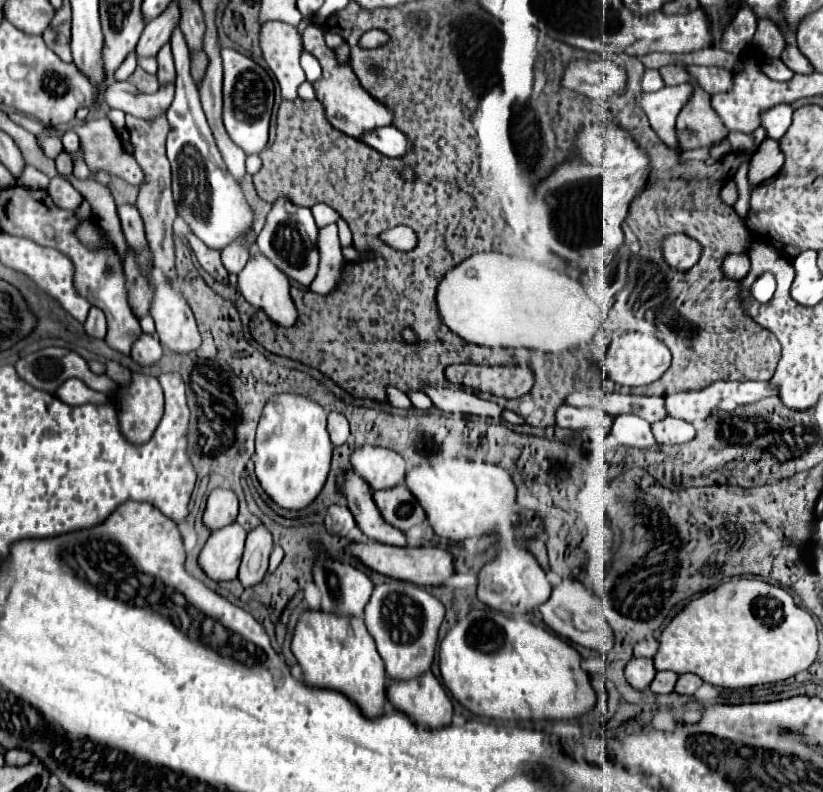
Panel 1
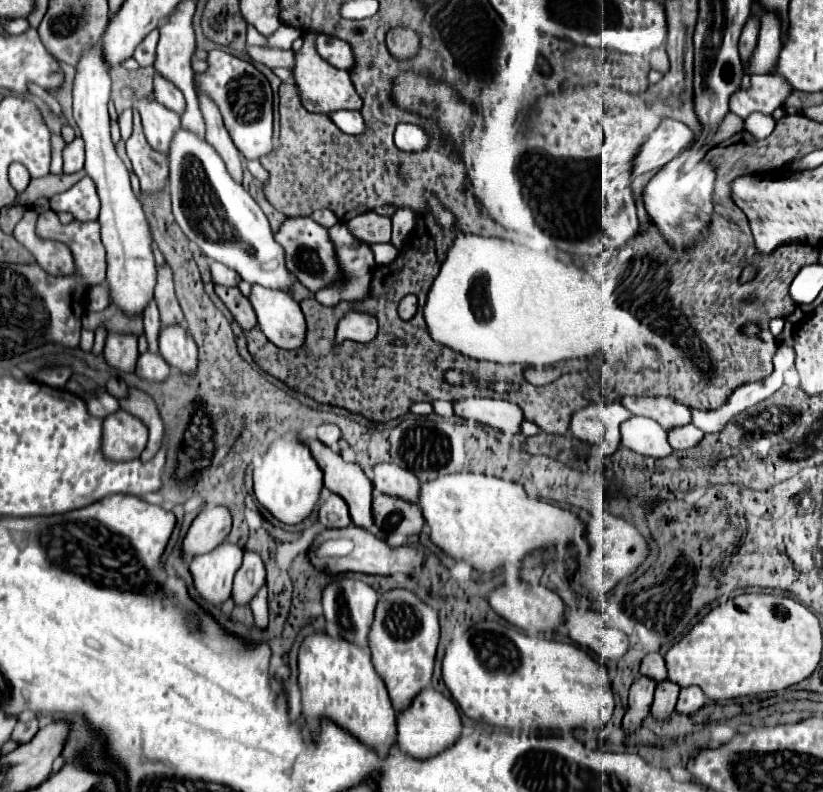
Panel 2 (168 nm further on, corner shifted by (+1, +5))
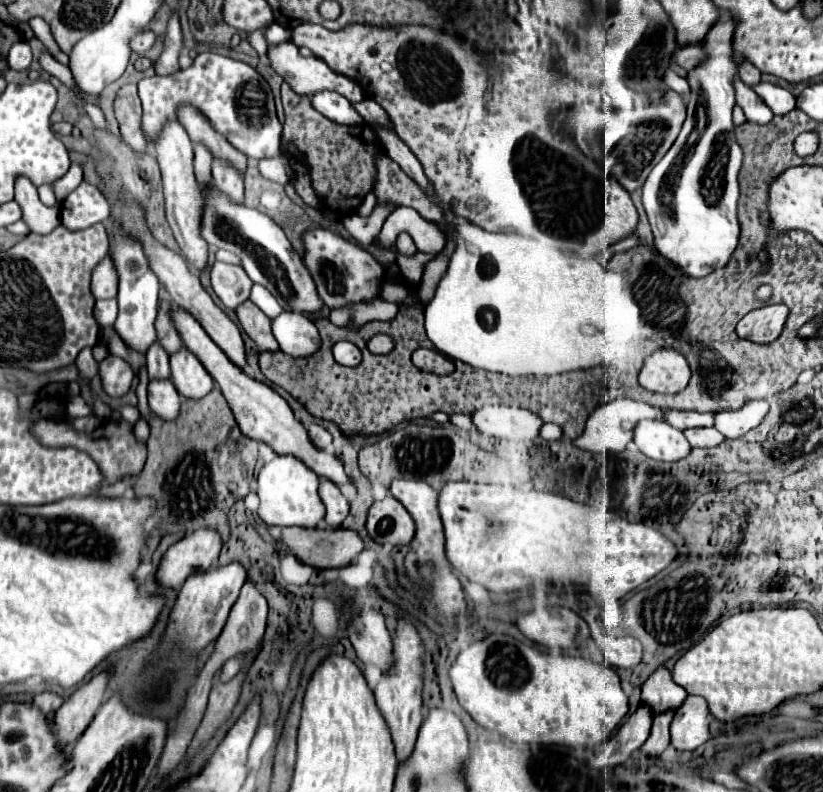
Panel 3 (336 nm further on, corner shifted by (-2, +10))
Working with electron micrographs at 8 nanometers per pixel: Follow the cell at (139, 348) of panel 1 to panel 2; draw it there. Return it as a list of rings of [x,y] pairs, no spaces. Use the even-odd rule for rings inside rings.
[[[144,353],[138,357],[138,365],[136,365],[136,375],[144,381],[152,381],[152,383],[162,383],[168,379],[170,373],[170,365],[160,357],[160,355],[152,355],[152,353]]]

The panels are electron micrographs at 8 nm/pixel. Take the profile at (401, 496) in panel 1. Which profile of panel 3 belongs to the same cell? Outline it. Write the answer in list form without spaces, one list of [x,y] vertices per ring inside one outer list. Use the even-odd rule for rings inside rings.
[[[387,496],[369,508],[367,532],[381,544],[409,544],[415,536],[415,522],[399,500]]]

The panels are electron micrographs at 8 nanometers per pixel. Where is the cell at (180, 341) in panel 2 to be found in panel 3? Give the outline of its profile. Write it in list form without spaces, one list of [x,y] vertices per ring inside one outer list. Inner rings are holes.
[[[187,346],[171,354],[171,380],[185,398],[205,396],[215,386],[211,374]]]

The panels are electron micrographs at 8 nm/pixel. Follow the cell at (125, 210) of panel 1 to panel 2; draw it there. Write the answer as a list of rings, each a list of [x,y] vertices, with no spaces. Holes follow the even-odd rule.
[[[152,301],[144,313],[144,335],[148,339],[148,351],[158,353],[158,335],[160,335],[160,319],[156,301]]]

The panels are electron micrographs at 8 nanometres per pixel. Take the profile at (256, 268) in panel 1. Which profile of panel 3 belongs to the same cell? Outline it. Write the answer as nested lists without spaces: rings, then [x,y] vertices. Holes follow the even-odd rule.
[[[283,310],[271,320],[271,328],[279,348],[291,356],[309,356],[319,348],[319,332],[315,324],[301,312]]]

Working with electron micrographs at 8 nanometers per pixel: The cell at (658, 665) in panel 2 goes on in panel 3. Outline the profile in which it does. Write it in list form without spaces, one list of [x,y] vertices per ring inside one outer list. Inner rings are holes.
[[[661,664],[641,686],[641,700],[653,708],[653,712],[663,712],[669,708],[679,708],[687,692],[673,682],[671,672]]]

